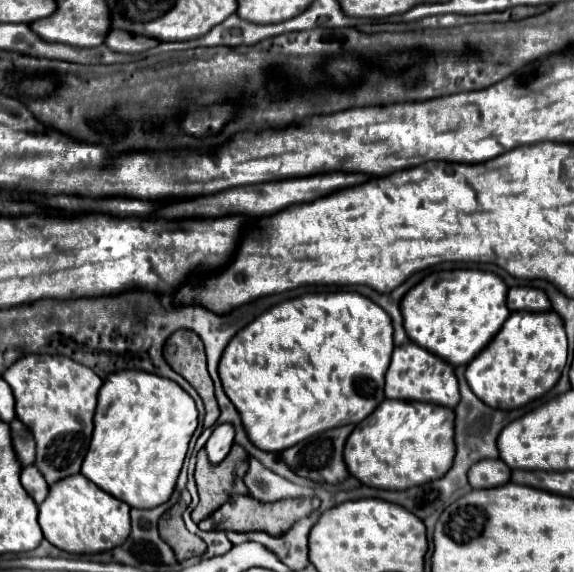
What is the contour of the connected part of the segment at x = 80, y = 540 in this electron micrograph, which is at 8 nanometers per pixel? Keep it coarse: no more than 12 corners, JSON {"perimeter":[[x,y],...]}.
{"perimeter":[[84,475],[50,487],[44,537],[100,553],[130,535],[130,507]]}

